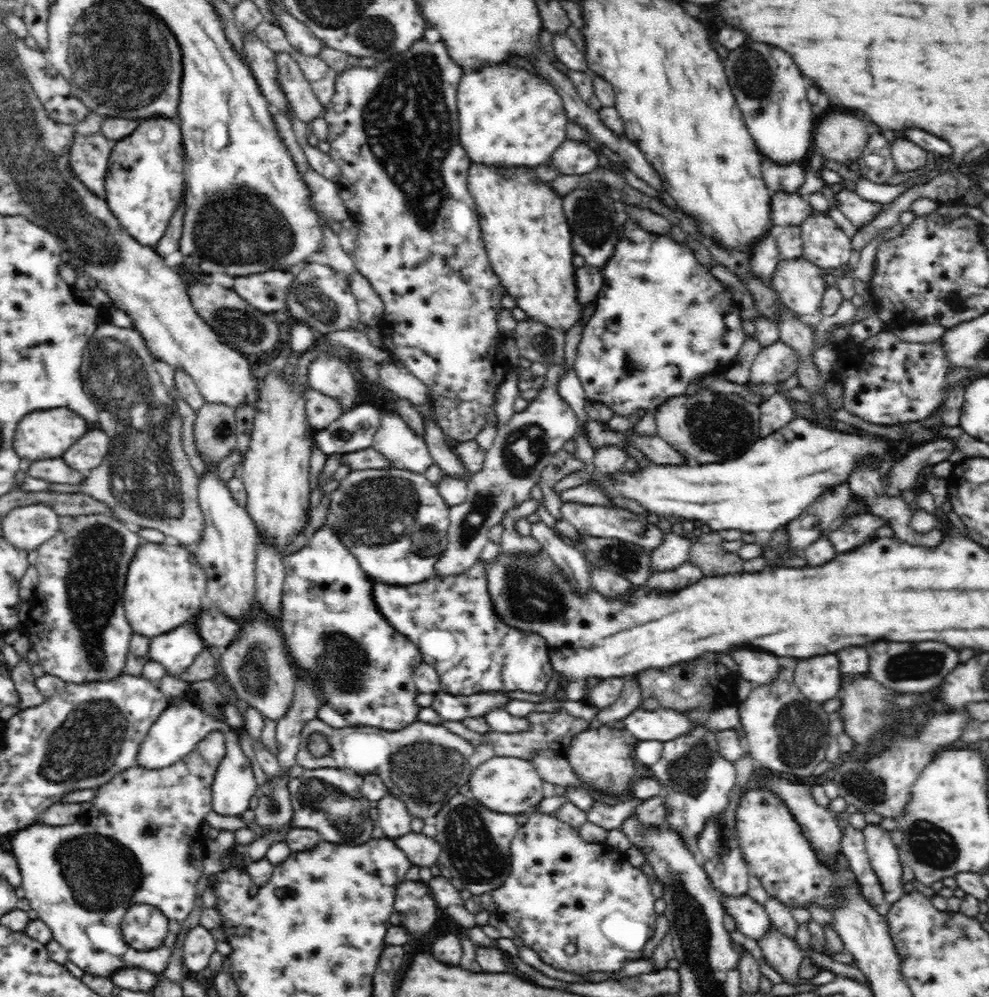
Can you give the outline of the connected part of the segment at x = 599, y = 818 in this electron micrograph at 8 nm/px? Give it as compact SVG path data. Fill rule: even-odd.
M631 795L615 805L594 801L592 808L586 812L586 815L589 822L610 832L619 829L625 821L629 820L639 806L638 804L642 804L642 799Z

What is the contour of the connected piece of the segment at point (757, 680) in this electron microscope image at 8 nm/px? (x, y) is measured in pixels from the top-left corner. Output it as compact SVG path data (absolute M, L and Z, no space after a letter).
M758 649L732 652L731 657L738 665L741 682L748 681L753 686L766 685L780 672L778 657L772 653L758 652Z

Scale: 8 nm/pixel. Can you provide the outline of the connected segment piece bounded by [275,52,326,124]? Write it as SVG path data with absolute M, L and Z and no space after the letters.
M276 53L275 60L277 84L281 87L282 94L285 95L297 117L307 124L320 114L324 114L326 108L313 93L310 82L304 76L296 60L291 57L291 53Z

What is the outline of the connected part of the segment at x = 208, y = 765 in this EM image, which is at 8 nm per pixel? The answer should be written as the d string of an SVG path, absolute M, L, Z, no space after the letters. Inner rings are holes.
M214 731L204 740L201 740L196 746L196 749L192 750L184 760L180 760L180 762L176 762L172 766L160 768L160 770L147 770L147 768L142 766L129 766L127 769L118 772L108 784L98 786L96 796L92 799L92 804L96 804L96 808L100 808L100 812L104 812L104 816L100 820L94 818L94 822L90 822L90 824L84 822L84 824L64 826L32 824L26 830L20 830L20 832L16 832L10 838L10 846L12 846L10 852L16 858L20 869L22 878L21 886L26 892L25 898L31 904L31 908L34 908L38 912L38 918L43 920L51 928L53 939L66 949L68 960L79 966L84 974L100 975L111 980L111 974L118 969L123 969L124 967L142 967L150 971L150 973L160 976L166 966L168 966L176 936L180 932L182 923L186 920L188 914L192 912L194 904L196 904L198 893L196 885L203 874L204 866L202 865L202 859L204 858L204 850L206 850L206 836L201 833L201 823L205 821L205 816L213 811L211 804L212 782L213 777L216 776L217 766L220 765L221 758L224 757L224 744L224 733ZM136 904L152 905L164 913L168 922L168 931L162 946L152 950L138 951L130 947L127 941L124 940L122 929L123 918L127 914L128 908Z

